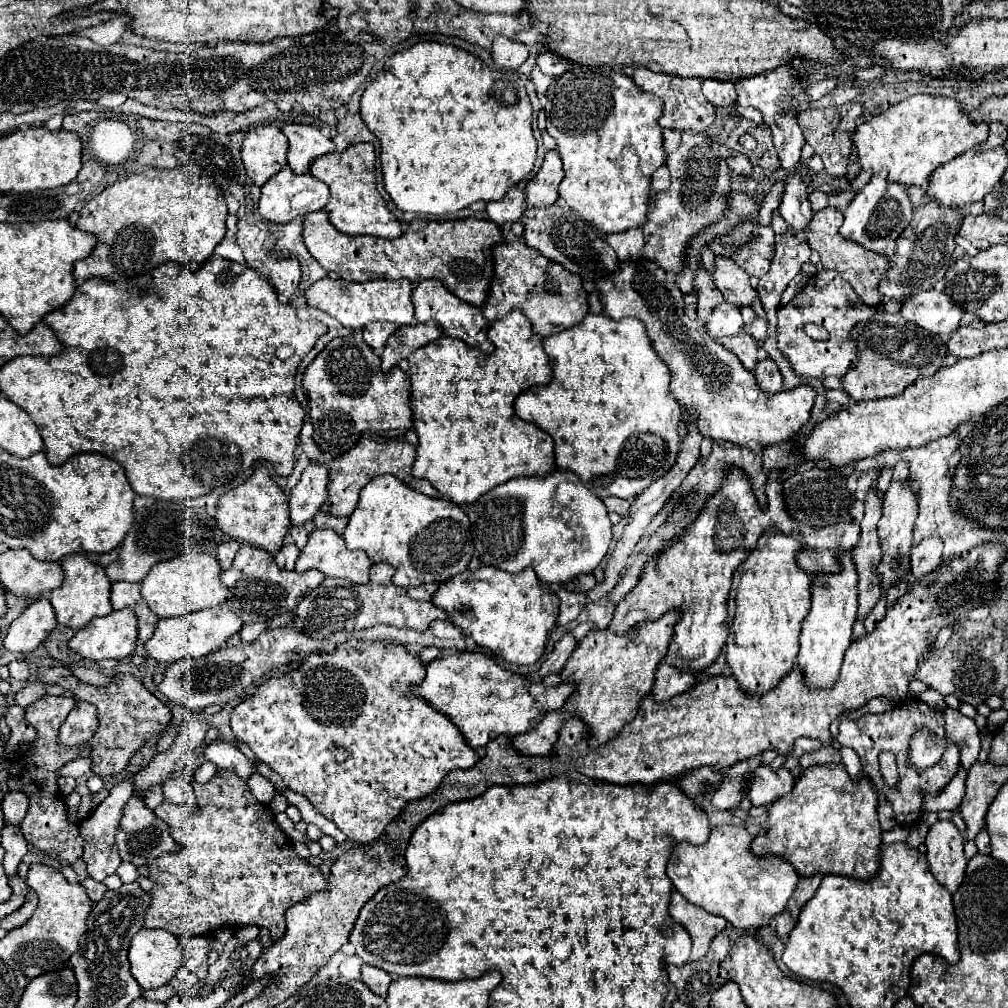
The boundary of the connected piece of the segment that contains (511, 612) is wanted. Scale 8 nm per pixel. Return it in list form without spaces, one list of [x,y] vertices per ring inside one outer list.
[[[479,567],[477,571],[467,569],[439,585],[431,601],[449,615],[451,623],[473,637],[479,647],[487,647],[515,665],[533,665],[543,657],[549,631],[557,623],[559,611],[555,591],[539,583],[533,569],[521,573],[507,573],[493,567]]]

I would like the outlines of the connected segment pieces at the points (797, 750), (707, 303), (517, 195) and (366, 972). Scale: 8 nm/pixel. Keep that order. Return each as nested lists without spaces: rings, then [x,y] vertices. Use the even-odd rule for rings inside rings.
[[[798,738],[795,741],[794,749],[791,752],[791,756],[800,758],[806,752],[811,752],[819,749],[822,746],[820,741],[809,738]]]
[[[697,263],[699,269],[693,277],[693,285],[695,285],[695,293],[697,293],[697,315],[701,321],[707,321],[711,311],[723,303],[723,295],[721,291],[717,291],[715,283],[713,283],[713,275],[703,267],[703,263]]]
[[[511,187],[505,193],[505,199],[495,201],[495,203],[487,203],[487,215],[491,221],[495,221],[497,225],[505,225],[505,223],[515,223],[519,221],[519,217],[525,211],[525,195],[521,189]]]
[[[363,965],[363,967],[361,967],[361,973],[363,973],[363,975],[361,975],[361,981],[363,981],[373,993],[377,993],[379,997],[385,997],[385,995],[387,995],[387,987],[389,987],[389,983],[393,981],[387,971],[379,971],[379,969],[371,967],[371,965]]]

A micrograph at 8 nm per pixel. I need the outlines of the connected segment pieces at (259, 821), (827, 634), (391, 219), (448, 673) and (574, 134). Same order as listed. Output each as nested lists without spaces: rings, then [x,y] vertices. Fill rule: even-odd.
[[[219,769],[205,785],[195,783],[195,797],[199,805],[195,815],[189,813],[187,805],[171,805],[167,801],[155,809],[155,815],[169,825],[171,837],[181,849],[159,855],[147,865],[147,877],[155,883],[155,887],[149,891],[151,905],[145,911],[145,927],[161,927],[175,937],[197,937],[211,935],[219,929],[231,929],[233,925],[257,925],[267,927],[273,941],[281,939],[281,935],[285,935],[285,911],[313,893],[327,891],[327,879],[317,867],[297,855],[291,839],[275,823],[275,813],[251,795],[241,777]],[[185,887],[193,887],[193,895],[185,895]]]
[[[839,553],[837,561],[841,565],[839,573],[819,573],[811,585],[811,609],[801,625],[799,637],[799,657],[797,665],[801,667],[805,681],[813,689],[833,687],[839,677],[843,655],[851,645],[851,627],[857,619],[857,569],[853,567],[851,553]]]
[[[357,143],[343,153],[329,153],[313,161],[311,175],[325,181],[331,189],[331,199],[325,207],[329,221],[337,225],[341,233],[349,235],[373,235],[383,239],[397,239],[403,229],[395,215],[385,207],[385,201],[375,185],[375,153],[371,143]]]
[[[487,653],[447,655],[427,665],[427,675],[419,687],[413,687],[419,697],[433,703],[437,711],[447,715],[467,739],[469,747],[479,749],[493,741],[497,735],[515,737],[533,729],[547,711],[561,709],[565,699],[573,693],[573,683],[547,687],[525,675],[503,669]]]
[[[573,67],[551,83],[545,113],[547,133],[557,139],[557,149],[563,159],[565,177],[559,185],[559,195],[593,227],[605,233],[621,233],[645,223],[651,195],[651,173],[665,165],[663,133],[657,123],[661,111],[661,99],[641,91],[631,77],[611,67]]]

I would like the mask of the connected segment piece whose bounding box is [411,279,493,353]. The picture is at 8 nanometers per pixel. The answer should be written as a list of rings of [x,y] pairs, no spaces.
[[[427,279],[427,281],[421,281],[415,289],[413,289],[413,305],[415,305],[415,319],[425,323],[425,321],[437,321],[445,335],[449,337],[457,337],[465,343],[469,343],[471,347],[477,347],[481,349],[483,353],[491,353],[493,351],[493,343],[489,341],[487,337],[487,321],[485,317],[481,315],[481,309],[475,307],[475,305],[469,305],[461,299],[457,299],[443,283],[439,283],[437,279]]]

